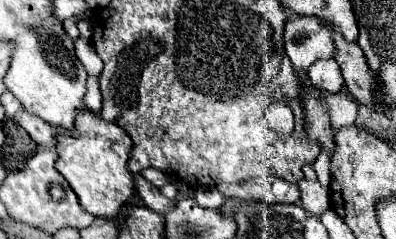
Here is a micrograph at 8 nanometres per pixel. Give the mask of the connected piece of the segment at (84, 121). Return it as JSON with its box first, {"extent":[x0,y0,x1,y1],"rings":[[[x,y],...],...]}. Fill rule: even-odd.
{"extent":[56,110,136,220],"rings":[[[86,110],[76,120],[76,130],[58,130],[56,134],[60,146],[58,152],[58,172],[68,180],[72,190],[76,192],[80,206],[104,220],[116,220],[124,202],[132,202],[136,198],[134,174],[128,170],[132,140],[116,126],[114,122],[104,122],[100,116]]]}

